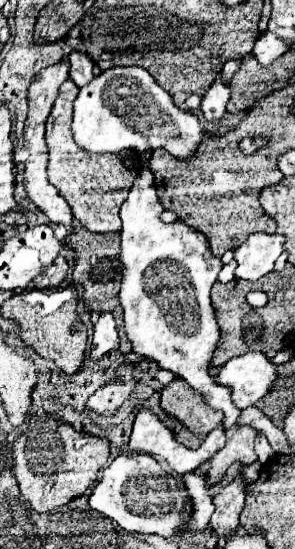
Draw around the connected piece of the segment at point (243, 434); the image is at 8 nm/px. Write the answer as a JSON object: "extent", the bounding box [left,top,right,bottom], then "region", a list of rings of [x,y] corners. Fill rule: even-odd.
{"extent":[206,425,258,483],"region":[[[236,425],[226,433],[228,433],[226,445],[216,455],[212,455],[210,469],[206,471],[206,475],[210,477],[210,483],[216,483],[234,461],[250,465],[258,459],[254,451],[256,431],[250,425]]]}

